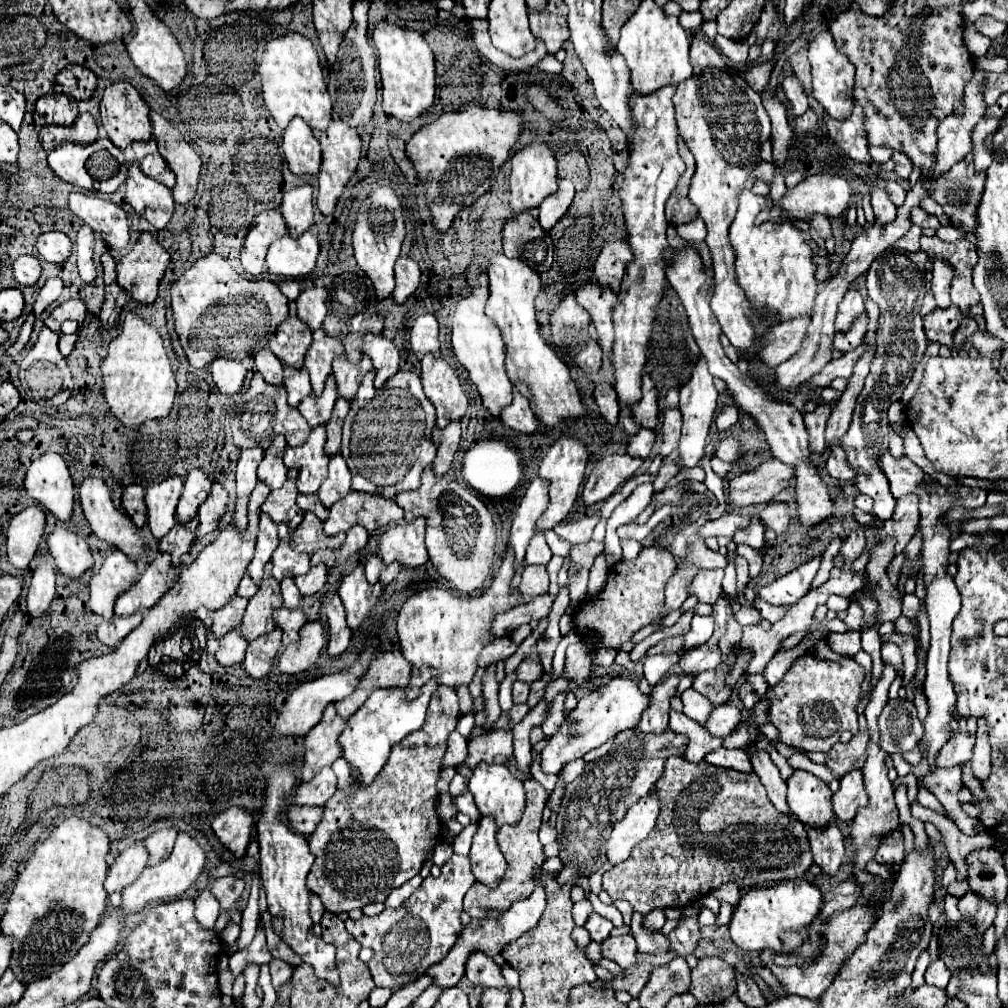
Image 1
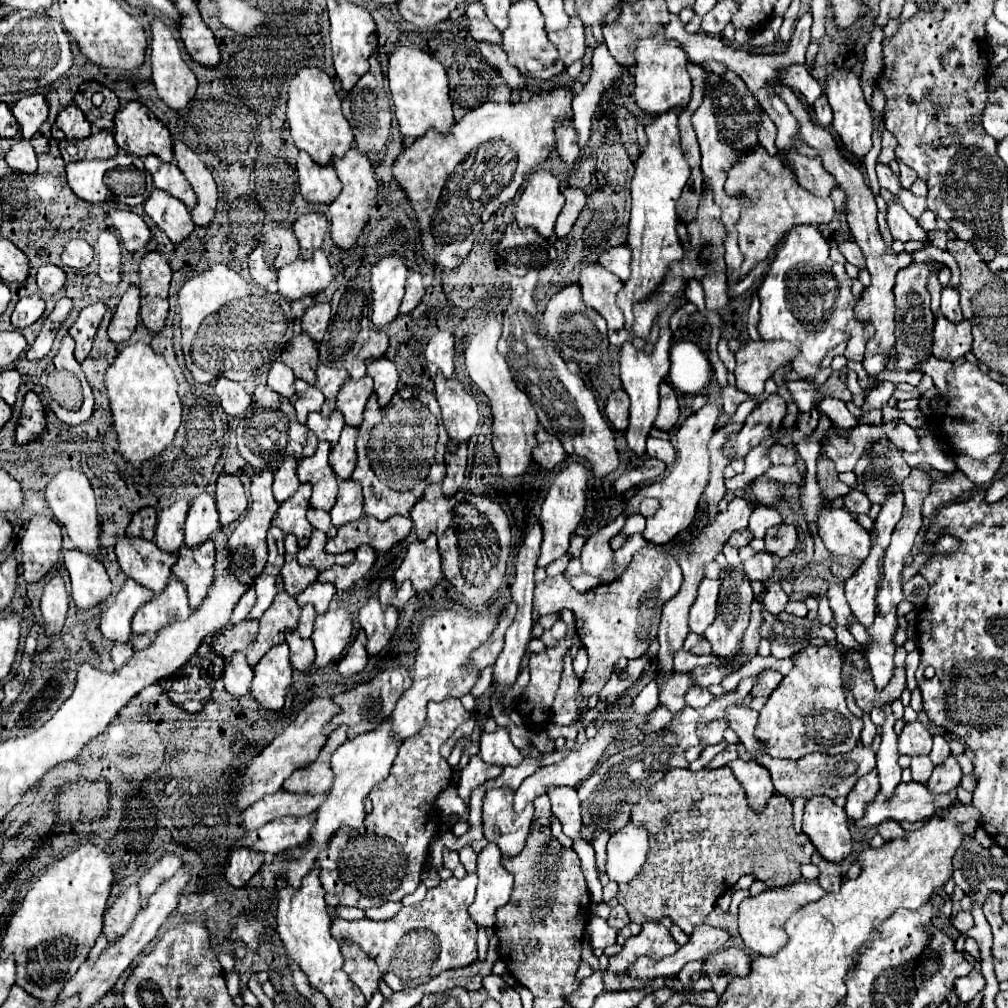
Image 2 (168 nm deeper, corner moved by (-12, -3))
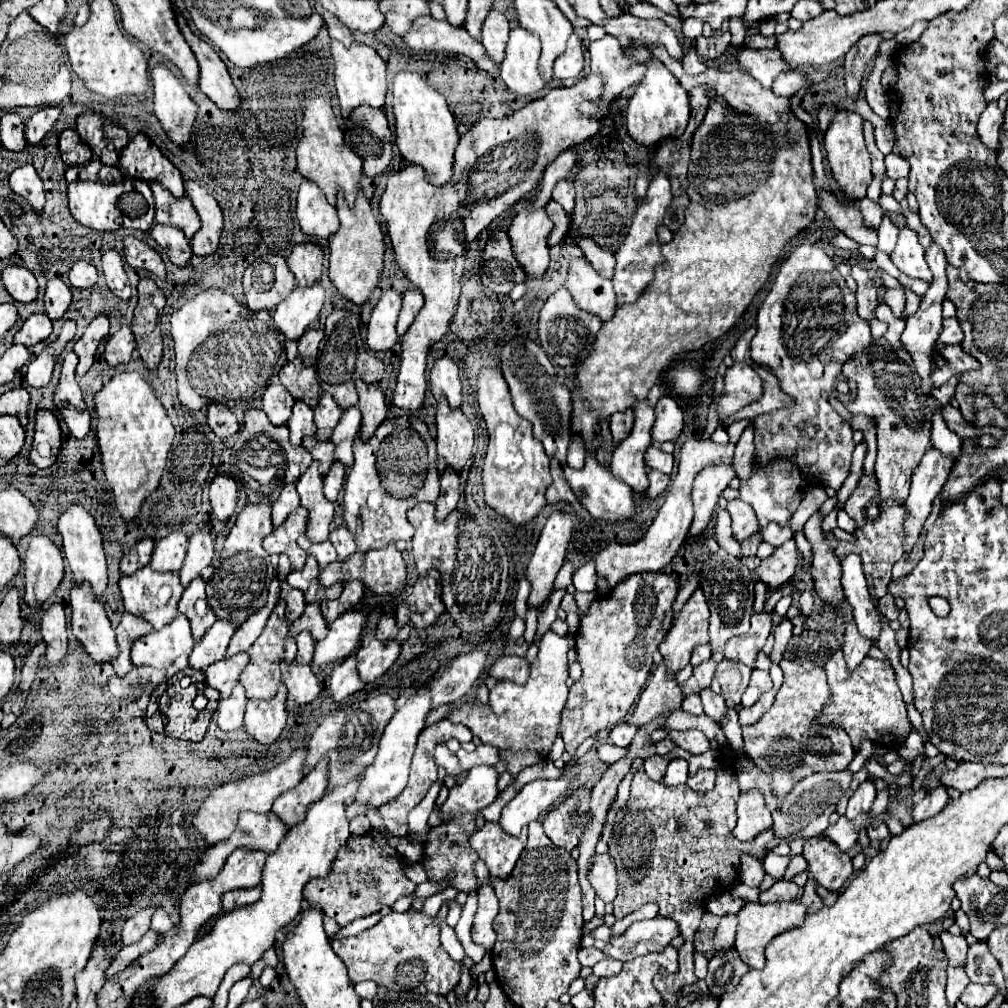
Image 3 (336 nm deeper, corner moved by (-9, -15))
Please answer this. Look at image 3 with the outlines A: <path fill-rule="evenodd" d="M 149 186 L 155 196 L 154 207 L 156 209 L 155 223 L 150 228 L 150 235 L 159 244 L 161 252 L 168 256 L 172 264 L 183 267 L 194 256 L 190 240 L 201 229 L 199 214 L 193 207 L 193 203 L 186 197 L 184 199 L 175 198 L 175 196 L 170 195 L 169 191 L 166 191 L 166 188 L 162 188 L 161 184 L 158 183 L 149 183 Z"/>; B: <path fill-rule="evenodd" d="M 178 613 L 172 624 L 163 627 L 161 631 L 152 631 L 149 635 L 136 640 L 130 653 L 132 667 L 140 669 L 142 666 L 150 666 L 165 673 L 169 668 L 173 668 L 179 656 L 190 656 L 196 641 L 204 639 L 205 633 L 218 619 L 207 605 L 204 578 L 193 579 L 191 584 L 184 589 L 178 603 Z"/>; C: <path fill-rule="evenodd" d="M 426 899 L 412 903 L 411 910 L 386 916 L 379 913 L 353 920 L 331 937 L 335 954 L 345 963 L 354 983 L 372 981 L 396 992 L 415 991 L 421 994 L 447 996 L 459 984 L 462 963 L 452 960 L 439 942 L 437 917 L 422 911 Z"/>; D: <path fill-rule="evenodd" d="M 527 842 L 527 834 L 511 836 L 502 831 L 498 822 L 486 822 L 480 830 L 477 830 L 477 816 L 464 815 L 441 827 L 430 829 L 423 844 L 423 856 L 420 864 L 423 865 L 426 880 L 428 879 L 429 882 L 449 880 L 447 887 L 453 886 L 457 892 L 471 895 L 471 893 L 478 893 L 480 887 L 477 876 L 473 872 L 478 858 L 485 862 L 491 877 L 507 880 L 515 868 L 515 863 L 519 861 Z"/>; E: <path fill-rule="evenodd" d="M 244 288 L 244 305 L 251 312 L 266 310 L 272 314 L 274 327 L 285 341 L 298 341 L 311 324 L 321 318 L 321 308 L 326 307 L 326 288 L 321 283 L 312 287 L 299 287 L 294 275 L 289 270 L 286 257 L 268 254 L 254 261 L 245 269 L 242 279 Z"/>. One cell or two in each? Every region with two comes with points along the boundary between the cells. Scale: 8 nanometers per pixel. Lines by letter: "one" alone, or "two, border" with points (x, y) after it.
A: two, border (155, 223), (177, 227), (189, 240)
B: two, border (179, 614), (188, 620), (191, 635), (196, 640)
C: two, border (382, 916), (372, 926), (355, 935), (331, 939)
D: two, border (477, 830), (468, 839), (468, 844), (478, 857)
E: two, border (296, 284), (276, 306), (273, 313)

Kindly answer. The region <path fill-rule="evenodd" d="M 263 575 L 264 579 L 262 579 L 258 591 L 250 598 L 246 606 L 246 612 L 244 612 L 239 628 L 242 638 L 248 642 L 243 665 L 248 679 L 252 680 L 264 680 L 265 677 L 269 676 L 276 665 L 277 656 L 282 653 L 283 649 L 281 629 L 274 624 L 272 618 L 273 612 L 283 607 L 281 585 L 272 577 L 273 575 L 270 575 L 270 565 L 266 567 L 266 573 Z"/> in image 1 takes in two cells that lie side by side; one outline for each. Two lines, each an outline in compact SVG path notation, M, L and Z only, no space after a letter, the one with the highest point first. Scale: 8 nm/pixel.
M270 565L263 573L264 579L258 591L249 600L239 631L246 642L271 633L277 625L272 618L273 612L283 607L281 585L270 575Z
M277 627L267 635L248 642L243 661L248 679L264 680L276 665L276 658L282 653L282 632Z

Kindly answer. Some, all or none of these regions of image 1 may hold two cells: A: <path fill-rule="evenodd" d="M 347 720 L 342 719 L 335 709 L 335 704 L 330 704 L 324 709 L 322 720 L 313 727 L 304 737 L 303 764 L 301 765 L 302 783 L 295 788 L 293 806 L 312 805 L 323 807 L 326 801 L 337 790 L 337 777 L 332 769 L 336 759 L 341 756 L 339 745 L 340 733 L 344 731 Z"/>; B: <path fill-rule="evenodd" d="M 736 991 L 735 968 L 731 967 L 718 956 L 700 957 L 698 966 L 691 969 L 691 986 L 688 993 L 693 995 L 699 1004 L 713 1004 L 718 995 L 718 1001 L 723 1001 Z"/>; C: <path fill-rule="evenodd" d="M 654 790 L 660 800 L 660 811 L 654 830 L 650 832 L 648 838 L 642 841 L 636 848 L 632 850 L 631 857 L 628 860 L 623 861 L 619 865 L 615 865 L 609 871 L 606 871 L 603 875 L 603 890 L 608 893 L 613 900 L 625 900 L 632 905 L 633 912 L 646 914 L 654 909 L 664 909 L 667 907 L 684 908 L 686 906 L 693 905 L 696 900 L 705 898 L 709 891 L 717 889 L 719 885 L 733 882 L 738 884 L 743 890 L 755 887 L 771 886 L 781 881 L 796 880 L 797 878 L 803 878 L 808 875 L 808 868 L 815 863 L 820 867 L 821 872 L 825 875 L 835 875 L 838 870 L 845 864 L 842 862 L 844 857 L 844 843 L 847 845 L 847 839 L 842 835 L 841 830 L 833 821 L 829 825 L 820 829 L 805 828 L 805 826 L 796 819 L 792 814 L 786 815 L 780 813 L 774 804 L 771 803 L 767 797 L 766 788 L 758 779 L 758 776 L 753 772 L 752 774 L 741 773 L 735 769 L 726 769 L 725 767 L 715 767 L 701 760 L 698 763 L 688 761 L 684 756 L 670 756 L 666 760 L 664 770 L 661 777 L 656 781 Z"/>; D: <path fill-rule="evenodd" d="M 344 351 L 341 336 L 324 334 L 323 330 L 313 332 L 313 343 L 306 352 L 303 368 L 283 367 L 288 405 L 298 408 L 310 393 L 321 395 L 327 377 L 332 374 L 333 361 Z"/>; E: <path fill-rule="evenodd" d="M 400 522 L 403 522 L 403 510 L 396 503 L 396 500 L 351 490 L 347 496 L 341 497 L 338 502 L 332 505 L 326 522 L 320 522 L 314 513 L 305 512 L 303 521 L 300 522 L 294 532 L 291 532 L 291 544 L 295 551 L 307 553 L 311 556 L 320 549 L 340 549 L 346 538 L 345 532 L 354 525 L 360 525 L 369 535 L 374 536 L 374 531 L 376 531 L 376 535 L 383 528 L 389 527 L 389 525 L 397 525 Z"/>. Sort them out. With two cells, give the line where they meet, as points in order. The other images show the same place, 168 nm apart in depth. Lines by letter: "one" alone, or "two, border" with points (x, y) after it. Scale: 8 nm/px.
A: two, border (331, 766), (324, 766), (309, 780), (302, 782)
B: one
C: two, border (807, 828), (808, 848), (813, 862)
D: two, border (303, 368), (308, 373), (313, 392)
E: two, border (323, 522), (322, 530), (327, 535), (334, 535), (340, 531), (344, 532)

